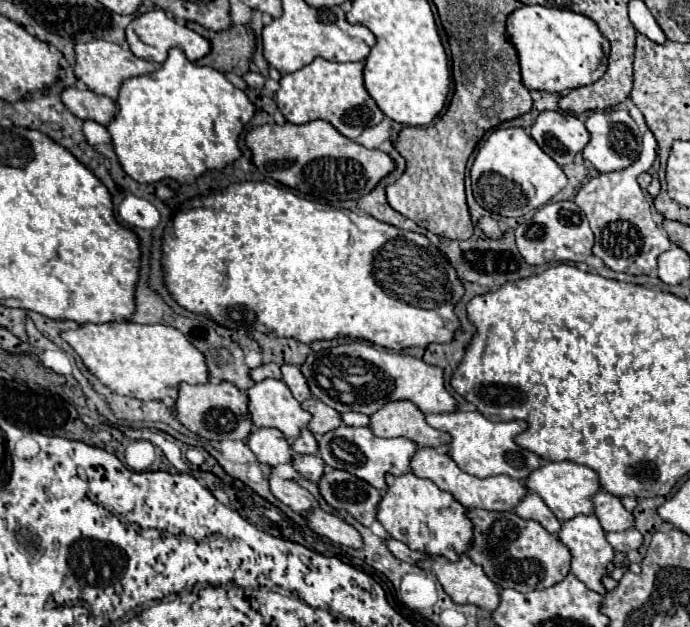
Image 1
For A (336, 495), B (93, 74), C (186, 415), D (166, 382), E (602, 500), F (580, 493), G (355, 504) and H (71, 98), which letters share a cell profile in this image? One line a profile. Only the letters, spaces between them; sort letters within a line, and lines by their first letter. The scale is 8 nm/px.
A G
B
C
D
E
F
H

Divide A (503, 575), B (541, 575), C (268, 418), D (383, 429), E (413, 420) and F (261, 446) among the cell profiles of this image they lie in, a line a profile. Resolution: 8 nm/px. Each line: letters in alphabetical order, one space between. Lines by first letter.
A B
C
D E
F

